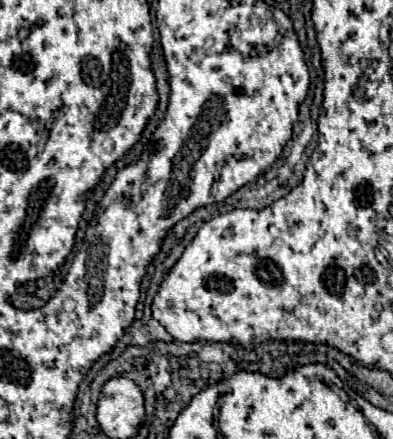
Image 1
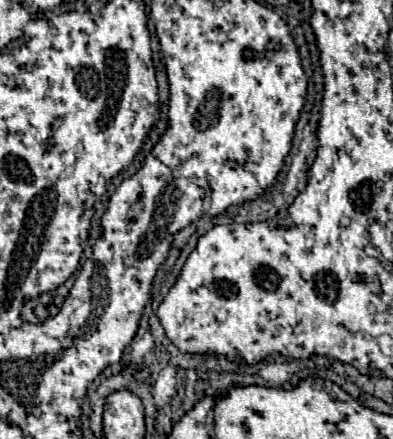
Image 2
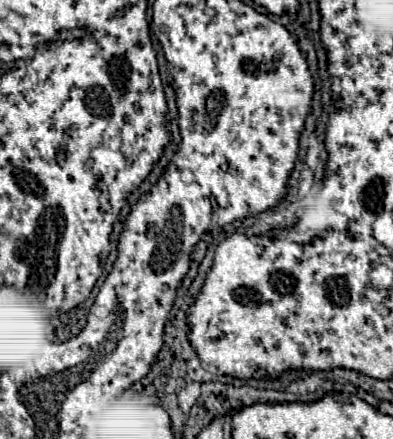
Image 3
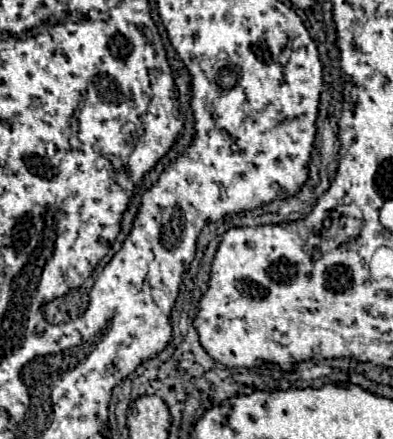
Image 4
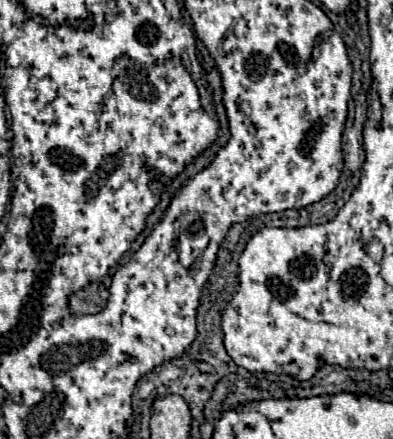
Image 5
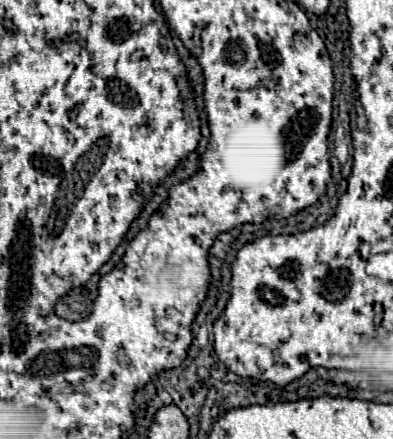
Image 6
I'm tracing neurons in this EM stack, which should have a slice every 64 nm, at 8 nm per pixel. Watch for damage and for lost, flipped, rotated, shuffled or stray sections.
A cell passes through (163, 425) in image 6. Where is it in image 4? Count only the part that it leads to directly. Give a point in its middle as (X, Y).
(148, 420)

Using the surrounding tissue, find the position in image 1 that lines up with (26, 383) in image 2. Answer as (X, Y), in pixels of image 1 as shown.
(23, 374)

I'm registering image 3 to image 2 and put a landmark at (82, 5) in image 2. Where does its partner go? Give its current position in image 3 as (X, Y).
(83, 26)

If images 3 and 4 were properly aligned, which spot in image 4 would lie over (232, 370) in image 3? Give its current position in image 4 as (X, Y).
(230, 355)

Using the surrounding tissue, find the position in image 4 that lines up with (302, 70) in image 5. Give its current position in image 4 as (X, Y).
(277, 70)

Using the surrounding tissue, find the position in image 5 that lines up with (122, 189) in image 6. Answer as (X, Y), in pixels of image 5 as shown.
(150, 187)

